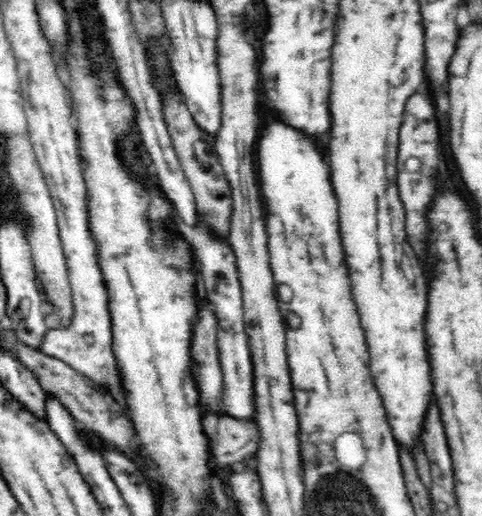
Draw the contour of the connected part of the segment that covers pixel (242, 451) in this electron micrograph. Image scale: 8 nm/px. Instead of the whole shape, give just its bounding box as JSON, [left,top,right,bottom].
[210,415,260,468]

